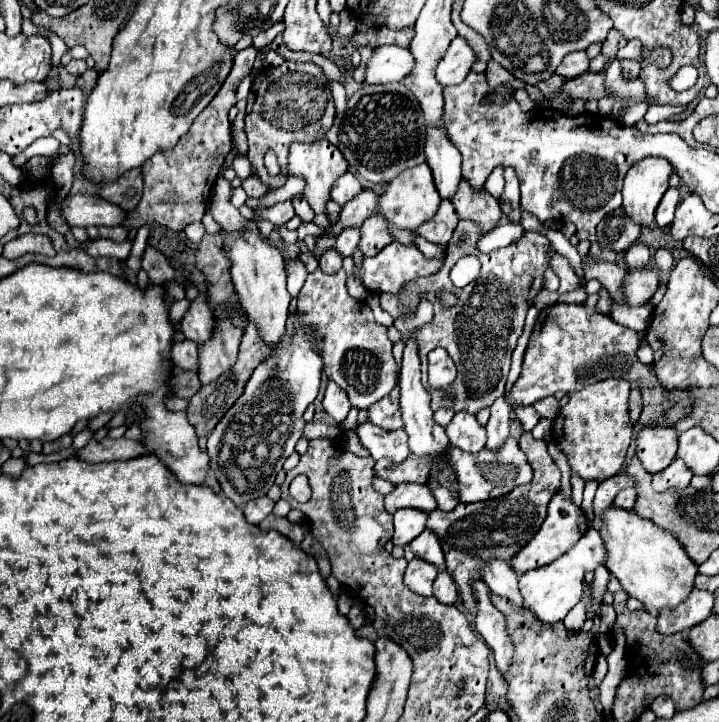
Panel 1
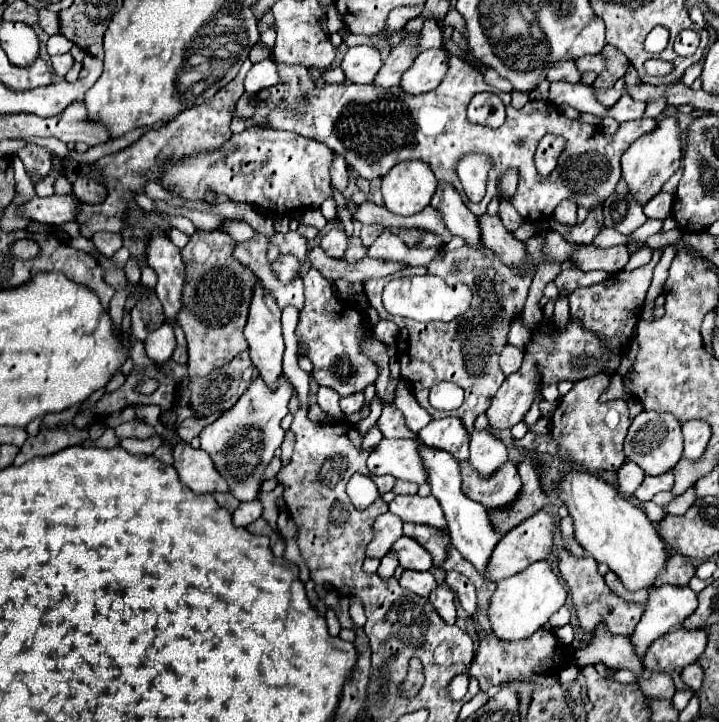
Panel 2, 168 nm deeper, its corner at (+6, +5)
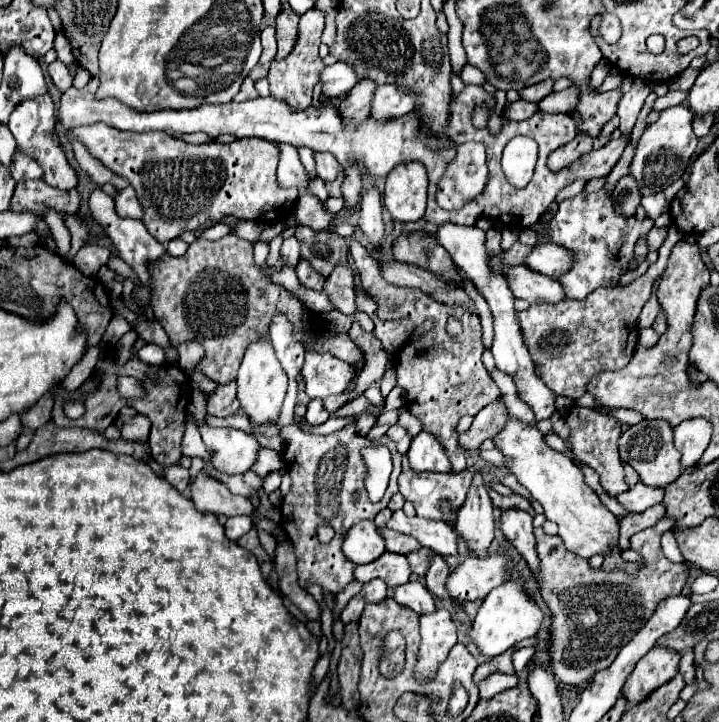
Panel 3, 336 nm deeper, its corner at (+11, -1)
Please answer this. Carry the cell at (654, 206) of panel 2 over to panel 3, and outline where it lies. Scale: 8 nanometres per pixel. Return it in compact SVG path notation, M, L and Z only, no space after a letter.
M662 192L652 194L652 196L644 196L642 198L642 206L646 210L646 216L652 218L652 220L656 220L658 216L662 216L662 214L668 212L668 200L664 198Z

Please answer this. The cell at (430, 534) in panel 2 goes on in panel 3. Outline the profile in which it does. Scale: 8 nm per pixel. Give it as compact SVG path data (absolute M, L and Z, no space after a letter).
M380 528L380 532L384 534L386 538L386 548L390 552L398 552L398 554L410 554L410 552L416 552L420 550L420 542L408 538L406 534L400 534L400 532L394 532L394 530L388 530L388 528Z

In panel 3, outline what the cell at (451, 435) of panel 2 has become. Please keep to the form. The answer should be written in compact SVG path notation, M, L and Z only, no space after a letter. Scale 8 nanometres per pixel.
M422 430L418 436L412 438L410 450L408 450L408 462L410 468L416 472L422 470L434 470L434 472L450 472L452 464L448 462L448 454L444 454L444 446L432 438L426 430Z

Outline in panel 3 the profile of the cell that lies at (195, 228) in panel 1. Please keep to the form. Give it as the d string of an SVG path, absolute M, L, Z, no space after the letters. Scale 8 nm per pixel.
M174 238L174 240L166 242L164 246L166 246L166 252L168 252L170 256L184 256L186 250L188 250L188 244L182 242L180 238Z

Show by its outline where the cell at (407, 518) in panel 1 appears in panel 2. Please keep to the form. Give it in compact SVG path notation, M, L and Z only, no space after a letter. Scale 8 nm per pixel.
M391 512L377 516L373 524L373 540L365 548L367 558L383 558L393 542L401 538L403 532L403 520L399 516L393 516Z

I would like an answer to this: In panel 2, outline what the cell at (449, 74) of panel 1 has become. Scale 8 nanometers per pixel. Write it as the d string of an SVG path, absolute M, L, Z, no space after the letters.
M443 50L421 52L401 76L399 88L401 92L411 96L431 92L443 80L445 68L447 68L447 54Z

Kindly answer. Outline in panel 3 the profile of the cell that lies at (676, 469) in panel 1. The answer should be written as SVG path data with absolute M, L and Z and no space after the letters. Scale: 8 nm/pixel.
M638 482L634 488L630 488L624 494L620 494L618 502L628 512L644 512L646 508L662 502L662 498L664 498L664 488L650 488L646 484Z

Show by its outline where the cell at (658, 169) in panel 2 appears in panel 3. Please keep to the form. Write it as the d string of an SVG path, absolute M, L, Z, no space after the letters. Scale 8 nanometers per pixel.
M678 104L678 106L662 110L660 118L644 130L644 134L636 146L632 164L630 164L630 174L640 184L642 194L646 196L650 192L660 192L664 188L658 182L660 178L672 178L672 182L680 180L682 174L686 172L690 156L694 154L696 142L698 142L698 138L692 132L692 112L688 108Z

